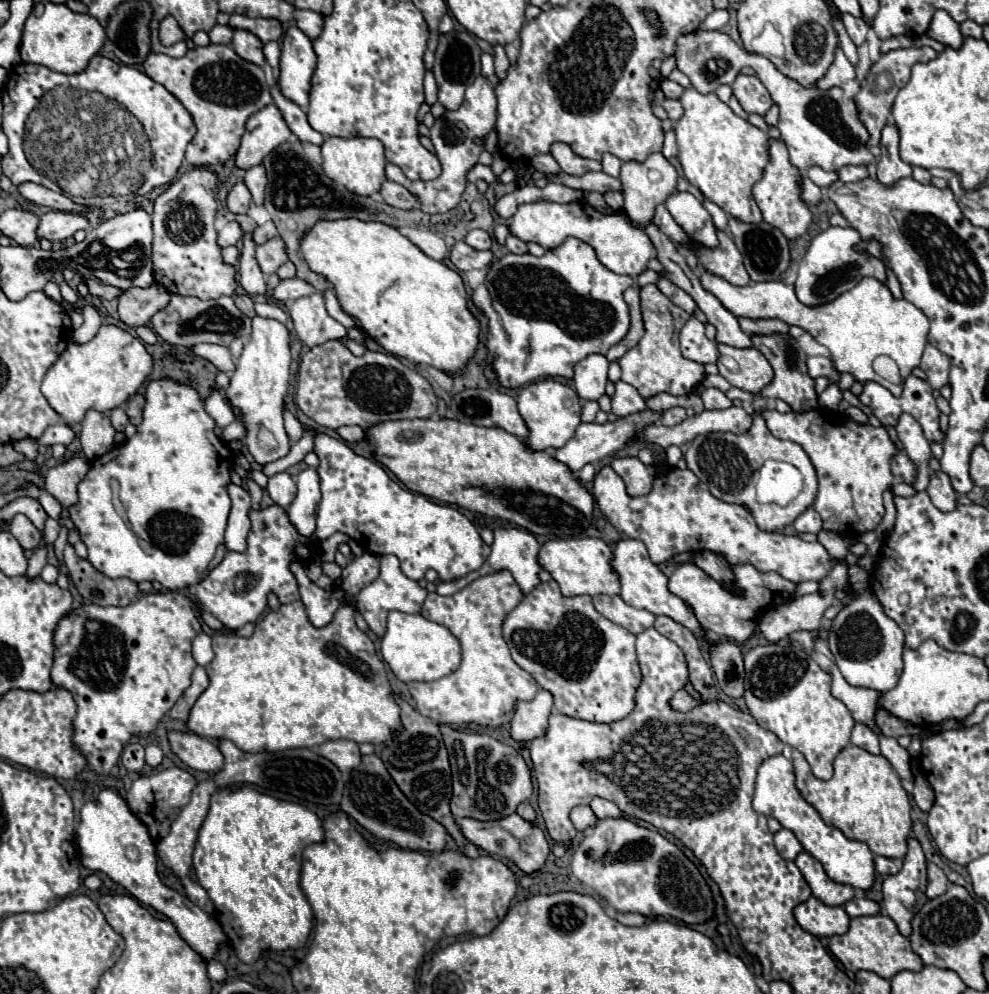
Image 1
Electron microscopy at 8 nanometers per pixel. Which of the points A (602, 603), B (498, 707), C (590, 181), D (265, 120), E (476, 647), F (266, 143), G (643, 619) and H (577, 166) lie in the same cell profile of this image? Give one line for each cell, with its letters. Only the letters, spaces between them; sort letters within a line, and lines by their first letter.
A G
B E
C
D F
H

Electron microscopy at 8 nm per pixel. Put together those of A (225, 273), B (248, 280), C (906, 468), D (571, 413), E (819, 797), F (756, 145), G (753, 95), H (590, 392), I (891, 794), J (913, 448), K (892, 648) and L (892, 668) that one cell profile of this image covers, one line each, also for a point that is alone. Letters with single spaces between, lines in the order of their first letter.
A
B
C
D
E I
F
G
H
J
K L

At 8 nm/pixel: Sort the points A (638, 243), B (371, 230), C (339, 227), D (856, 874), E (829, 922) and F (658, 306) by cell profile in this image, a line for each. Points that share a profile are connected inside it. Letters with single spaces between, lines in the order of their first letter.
A
B C
D
E
F

